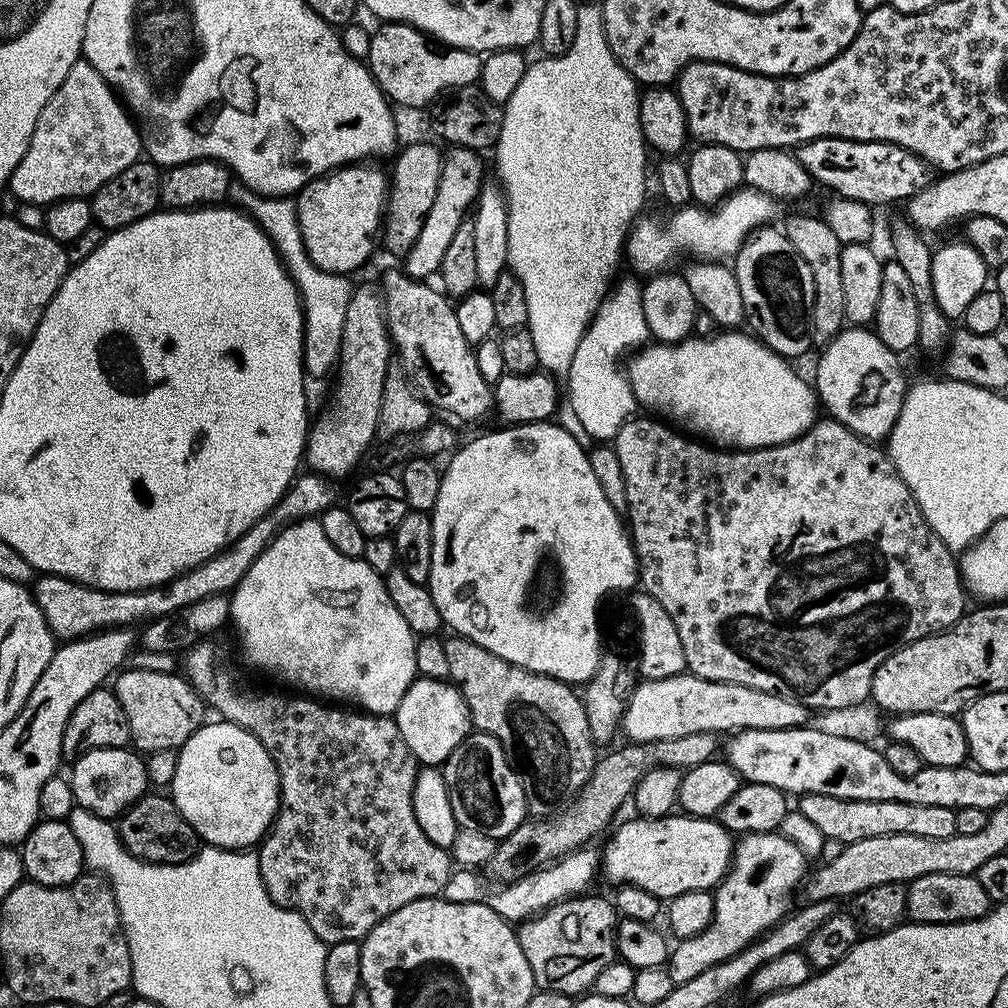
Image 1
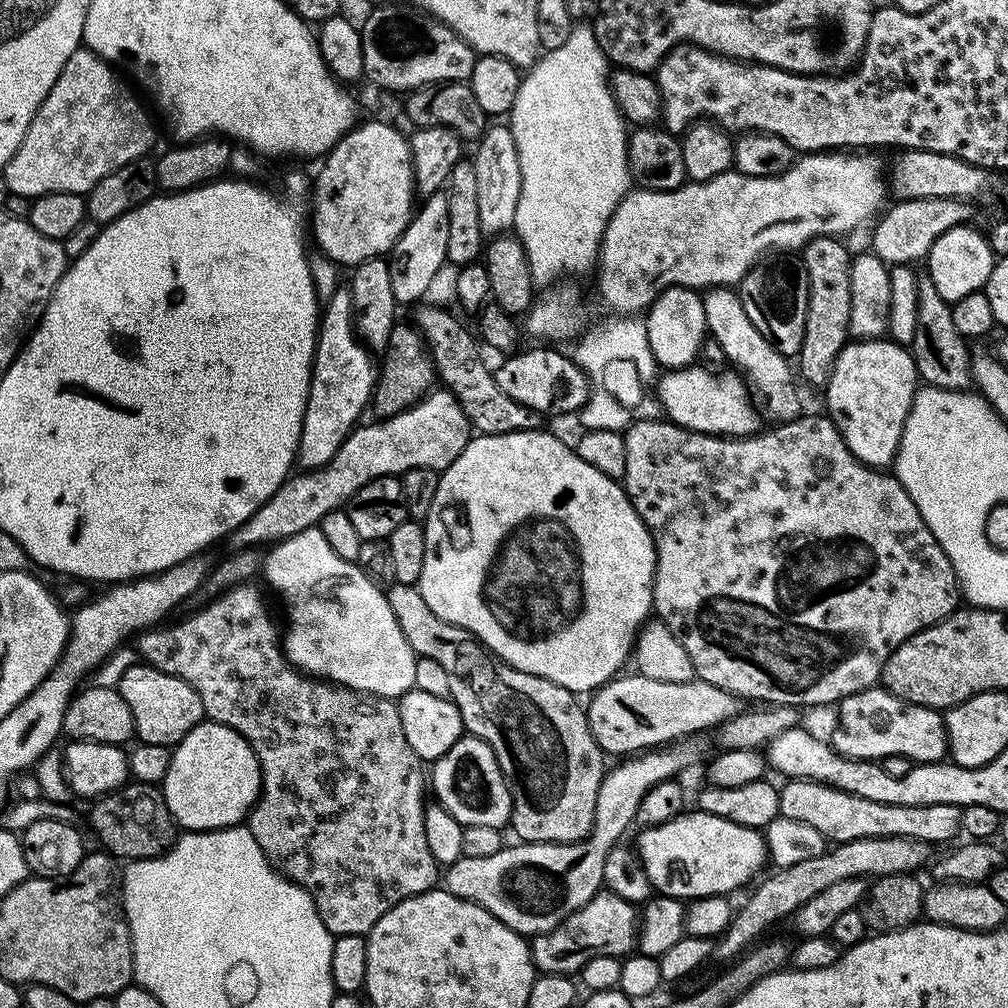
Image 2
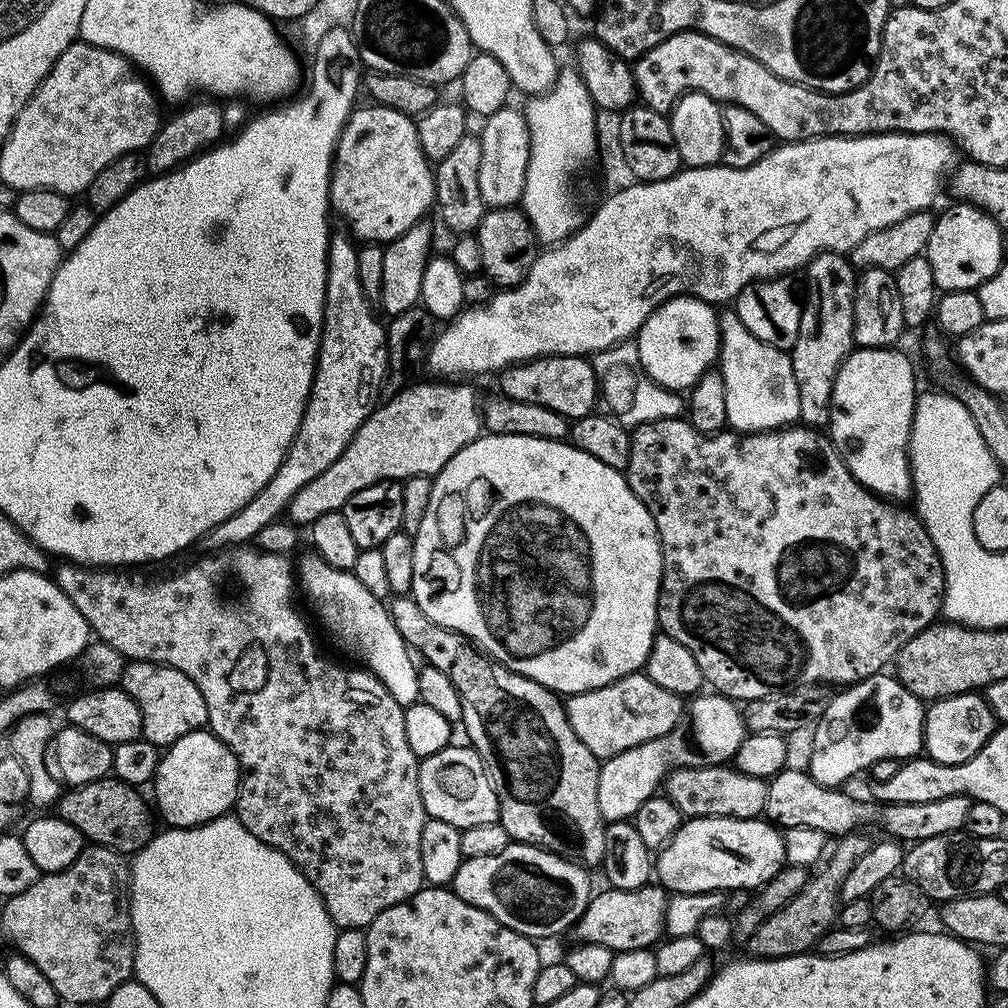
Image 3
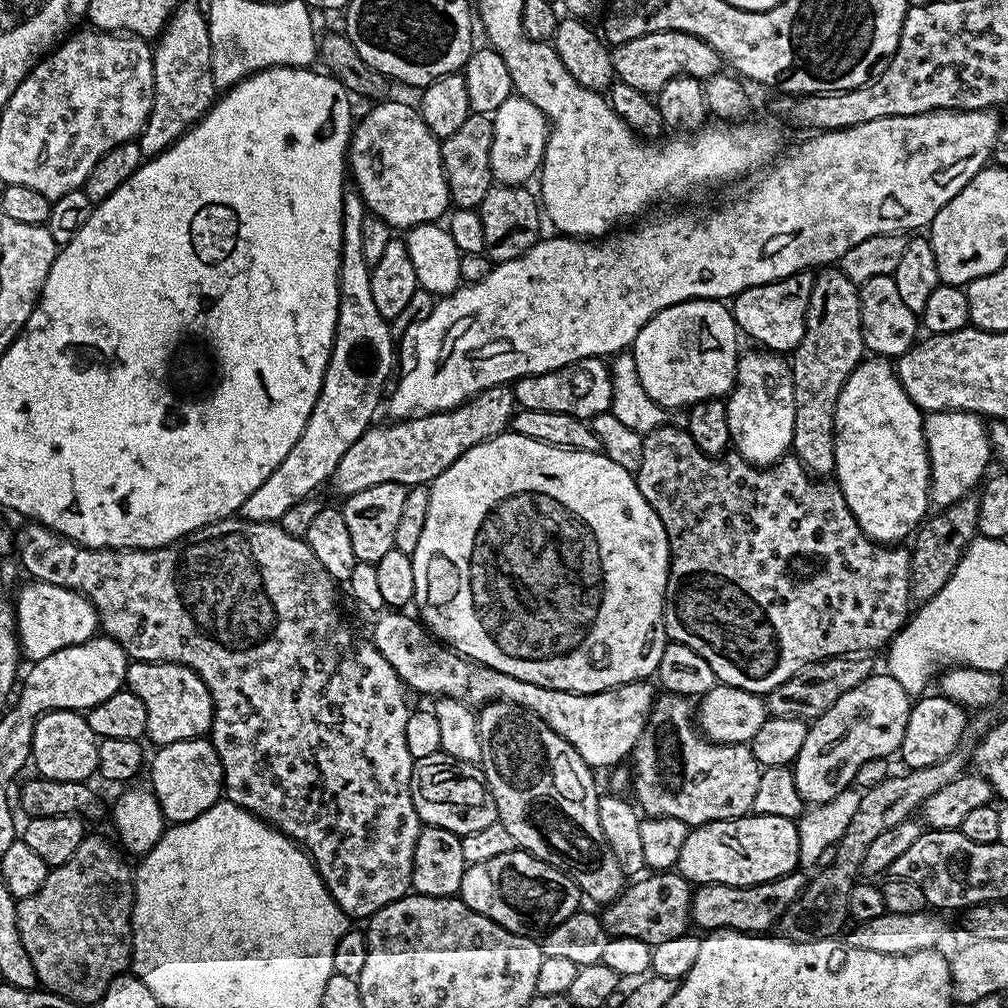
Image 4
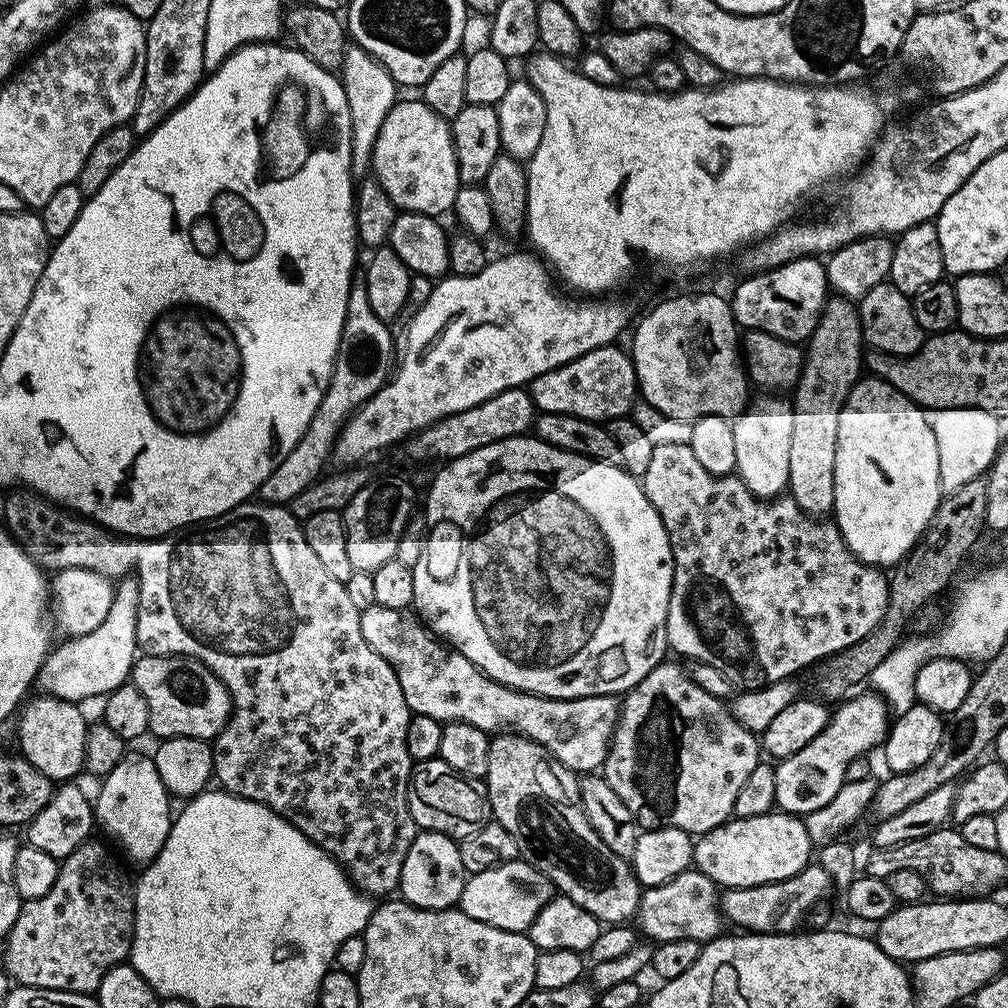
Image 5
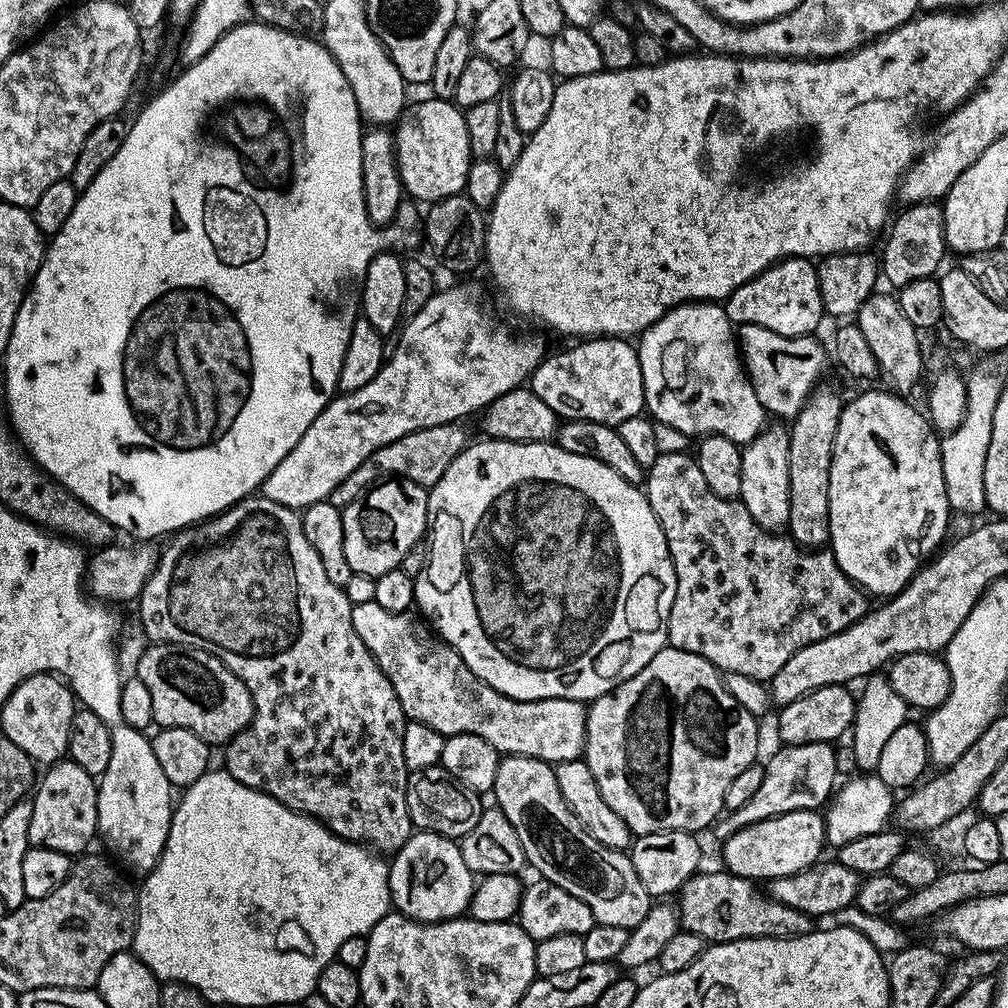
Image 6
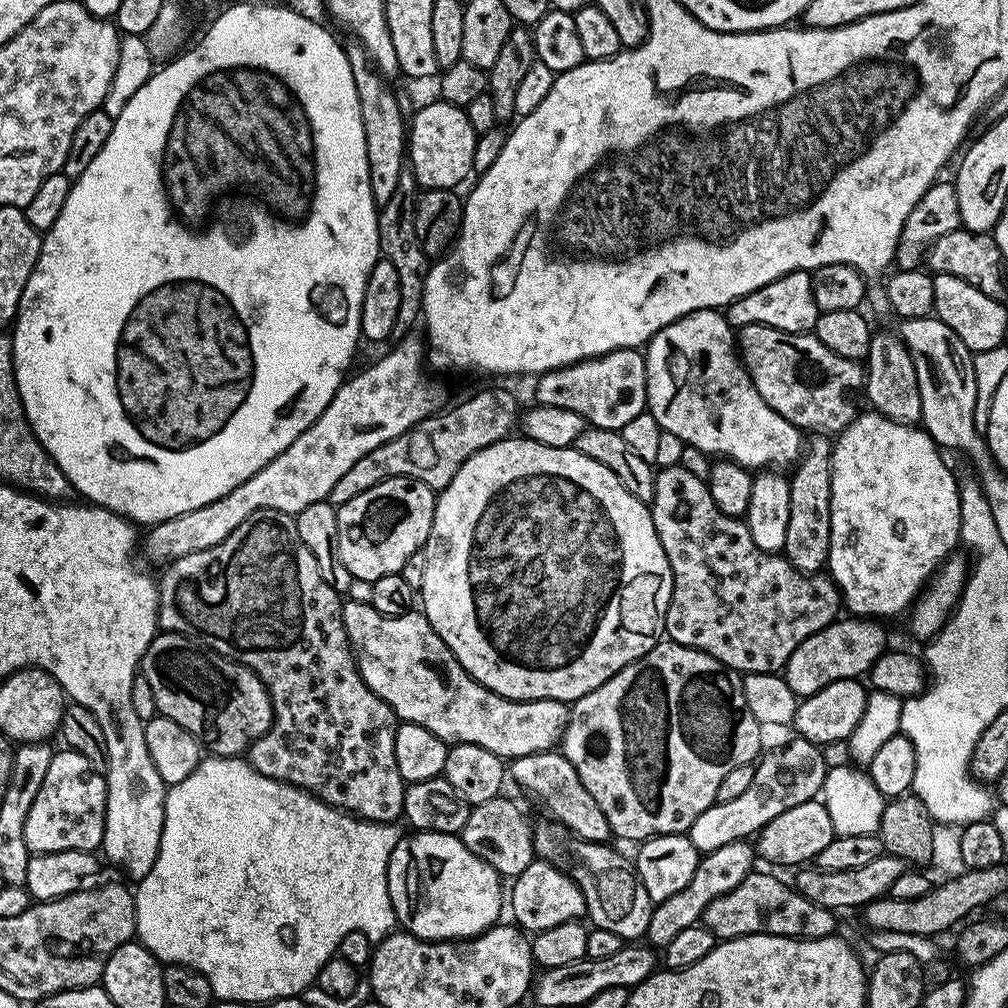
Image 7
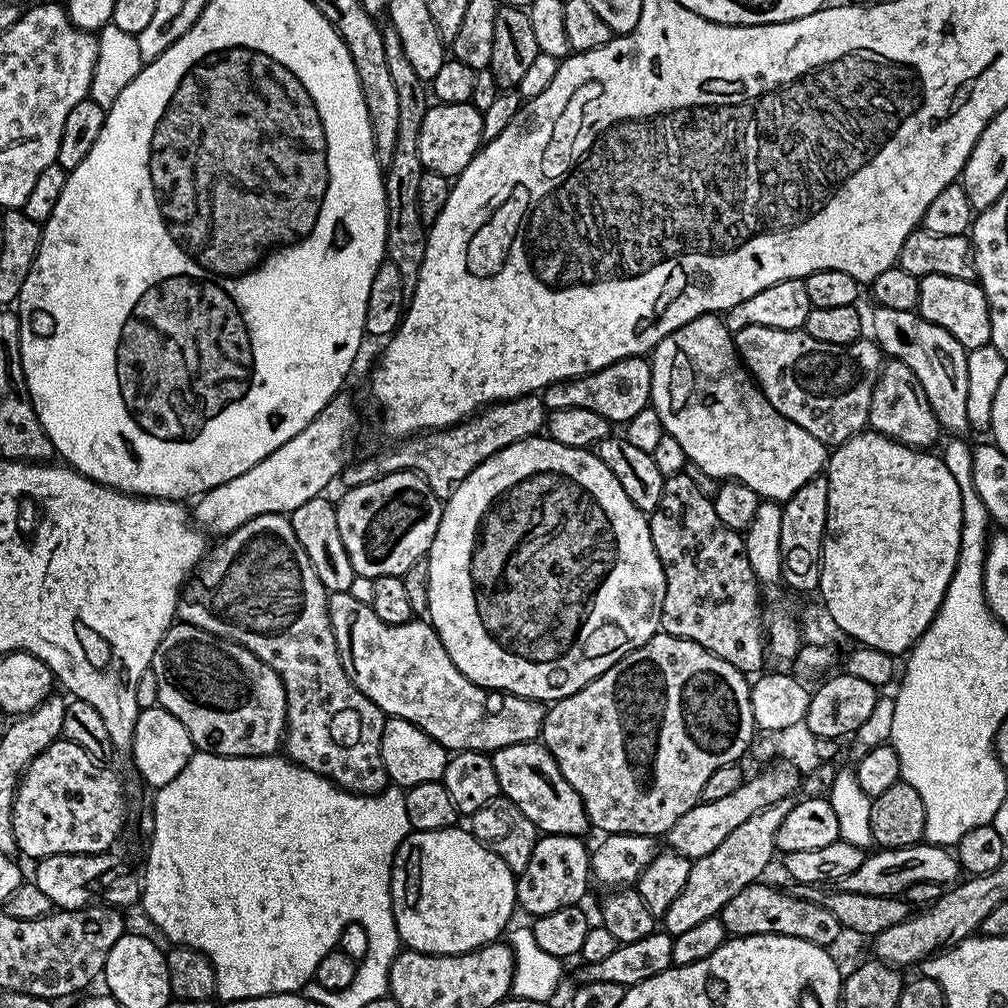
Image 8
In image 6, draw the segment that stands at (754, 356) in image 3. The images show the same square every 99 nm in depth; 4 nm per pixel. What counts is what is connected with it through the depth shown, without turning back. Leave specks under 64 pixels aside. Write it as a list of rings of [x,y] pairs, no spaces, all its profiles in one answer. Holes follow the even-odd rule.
[[[765,427],[758,435],[742,448],[742,490],[740,503],[750,510],[750,518],[758,522],[766,532],[776,532],[788,523],[790,502],[788,483],[790,482],[789,429]]]

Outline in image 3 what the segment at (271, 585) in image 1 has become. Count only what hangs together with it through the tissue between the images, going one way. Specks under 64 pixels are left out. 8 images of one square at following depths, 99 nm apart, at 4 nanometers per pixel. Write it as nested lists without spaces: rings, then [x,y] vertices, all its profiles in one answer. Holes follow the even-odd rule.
[[[308,554],[298,564],[298,584],[303,595],[305,592],[312,599],[312,608],[325,630],[332,636],[340,636],[341,642],[361,660],[357,661],[384,683],[399,704],[407,706],[419,701],[418,668],[412,665],[413,653],[404,643],[402,634],[398,634],[385,601],[374,598],[351,570],[338,570],[315,554]]]

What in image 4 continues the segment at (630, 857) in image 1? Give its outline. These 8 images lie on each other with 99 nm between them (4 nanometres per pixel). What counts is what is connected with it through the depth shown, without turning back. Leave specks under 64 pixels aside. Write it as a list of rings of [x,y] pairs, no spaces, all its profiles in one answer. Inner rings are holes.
[[[749,814],[740,816],[737,820],[701,824],[693,827],[686,842],[682,842],[682,854],[678,854],[675,871],[685,876],[693,886],[754,886],[770,882],[801,867],[798,834],[796,820],[777,816]]]

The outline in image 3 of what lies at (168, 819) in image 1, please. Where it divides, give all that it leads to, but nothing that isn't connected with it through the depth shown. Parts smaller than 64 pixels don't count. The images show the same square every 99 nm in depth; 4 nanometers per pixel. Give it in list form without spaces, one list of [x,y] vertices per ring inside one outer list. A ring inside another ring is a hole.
[[[115,778],[95,780],[89,784],[72,786],[61,795],[58,801],[58,814],[74,830],[83,834],[85,841],[101,844],[121,854],[135,854],[152,841],[154,812],[140,797],[139,787]]]

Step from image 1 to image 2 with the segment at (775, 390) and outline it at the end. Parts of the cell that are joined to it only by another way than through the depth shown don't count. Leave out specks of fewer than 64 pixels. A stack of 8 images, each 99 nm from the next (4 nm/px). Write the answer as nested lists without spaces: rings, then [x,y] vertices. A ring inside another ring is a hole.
[[[696,367],[674,368],[665,371],[664,377],[659,377],[660,385],[654,388],[654,392],[663,415],[681,428],[704,432],[707,436],[739,438],[753,435],[761,427],[761,413],[752,409],[753,397],[747,383],[732,370],[720,372],[715,376],[708,368]]]

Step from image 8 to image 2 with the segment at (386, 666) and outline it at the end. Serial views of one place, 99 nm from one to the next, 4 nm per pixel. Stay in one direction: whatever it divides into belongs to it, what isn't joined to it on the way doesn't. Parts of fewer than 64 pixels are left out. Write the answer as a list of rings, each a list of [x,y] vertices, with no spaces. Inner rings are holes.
[[[639,674],[624,675],[617,675],[595,689],[590,696],[592,701],[586,704],[590,734],[594,734],[598,746],[609,757],[624,758],[657,746],[671,745],[703,728],[715,729],[738,712],[737,697],[699,678],[679,684],[654,682],[654,678]]]

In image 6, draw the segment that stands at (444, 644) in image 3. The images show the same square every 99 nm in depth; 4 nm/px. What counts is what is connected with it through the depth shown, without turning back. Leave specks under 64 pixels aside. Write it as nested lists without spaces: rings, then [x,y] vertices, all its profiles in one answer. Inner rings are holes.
[[[504,756],[498,766],[498,778],[494,778],[492,792],[496,800],[495,807],[510,818],[510,826],[514,826],[518,834],[518,842],[522,842],[525,861],[537,868],[539,875],[549,880],[554,886],[562,886],[566,894],[574,894],[586,906],[590,906],[590,914],[594,914],[597,924],[606,926],[622,926],[629,930],[638,927],[651,910],[654,900],[648,895],[646,886],[642,886],[642,878],[632,865],[631,855],[619,848],[607,848],[586,831],[579,816],[575,816],[562,798],[562,790],[558,790],[558,778],[553,765],[547,760],[530,758],[529,756]]]

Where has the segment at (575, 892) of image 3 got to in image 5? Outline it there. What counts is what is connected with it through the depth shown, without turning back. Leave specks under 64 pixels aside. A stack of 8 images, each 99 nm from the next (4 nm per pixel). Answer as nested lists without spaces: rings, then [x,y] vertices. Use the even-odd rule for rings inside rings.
[[[517,858],[490,870],[471,873],[465,879],[458,907],[460,911],[470,914],[470,918],[498,926],[498,930],[527,933],[540,912],[540,907],[547,904],[553,895],[554,889],[546,874],[539,872],[527,860]]]

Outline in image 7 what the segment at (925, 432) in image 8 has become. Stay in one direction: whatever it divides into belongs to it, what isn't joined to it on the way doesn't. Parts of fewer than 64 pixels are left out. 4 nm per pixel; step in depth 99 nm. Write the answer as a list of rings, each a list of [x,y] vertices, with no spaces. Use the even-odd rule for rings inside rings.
[[[873,331],[872,340],[868,344],[866,379],[862,392],[863,395],[868,395],[868,400],[872,403],[869,405],[886,418],[899,424],[916,426],[921,423],[922,401],[919,397],[914,362],[911,360],[907,347],[895,331]]]

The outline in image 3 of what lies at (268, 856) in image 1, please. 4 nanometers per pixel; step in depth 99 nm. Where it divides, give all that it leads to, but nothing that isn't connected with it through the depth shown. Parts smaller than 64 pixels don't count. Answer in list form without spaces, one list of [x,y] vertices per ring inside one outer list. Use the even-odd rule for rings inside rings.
[[[255,546],[212,550],[204,555],[208,556],[186,565],[181,572],[173,576],[160,576],[157,580],[131,576],[128,570],[81,566],[71,562],[61,563],[61,568],[54,573],[54,579],[62,594],[66,594],[66,598],[78,606],[78,614],[86,618],[91,635],[99,643],[114,646],[114,650],[118,650],[125,661],[154,662],[178,670],[186,674],[186,678],[190,678],[198,690],[202,690],[208,715],[207,727],[240,763],[240,789],[234,805],[236,819],[242,822],[242,826],[246,826],[246,830],[250,830],[250,834],[254,834],[254,838],[266,842],[266,846],[276,848],[283,856],[290,858],[293,866],[300,869],[300,873],[322,898],[337,929],[367,929],[374,918],[382,914],[382,910],[390,910],[390,906],[398,906],[398,902],[414,898],[414,894],[418,894],[426,884],[422,868],[422,826],[426,813],[422,806],[422,790],[418,786],[420,760],[414,750],[410,750],[410,742],[406,742],[404,708],[374,673],[360,666],[347,668],[344,664],[335,664],[320,653],[303,614],[296,609],[298,580],[289,557],[279,556],[277,552],[265,552]]]

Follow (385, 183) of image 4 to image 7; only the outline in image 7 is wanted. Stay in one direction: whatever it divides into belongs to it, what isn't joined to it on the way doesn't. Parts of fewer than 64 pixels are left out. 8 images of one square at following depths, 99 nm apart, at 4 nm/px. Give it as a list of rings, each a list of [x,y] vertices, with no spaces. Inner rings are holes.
[[[438,100],[425,109],[415,109],[408,130],[407,163],[410,171],[416,175],[417,185],[421,189],[455,189],[467,176],[473,175],[474,146],[477,132],[470,126],[470,118],[465,109]]]

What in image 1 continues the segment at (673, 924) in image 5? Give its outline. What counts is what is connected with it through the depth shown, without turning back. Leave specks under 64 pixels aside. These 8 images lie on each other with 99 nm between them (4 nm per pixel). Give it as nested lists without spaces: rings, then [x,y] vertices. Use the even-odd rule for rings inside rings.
[[[581,894],[573,899],[564,900],[519,925],[516,937],[522,946],[522,954],[526,954],[526,962],[530,962],[537,989],[566,994],[573,998],[579,997],[587,993],[595,985],[598,974],[602,974],[602,970],[606,970],[606,966],[610,966],[617,959],[618,913],[611,899],[603,900],[600,896],[592,895]]]

